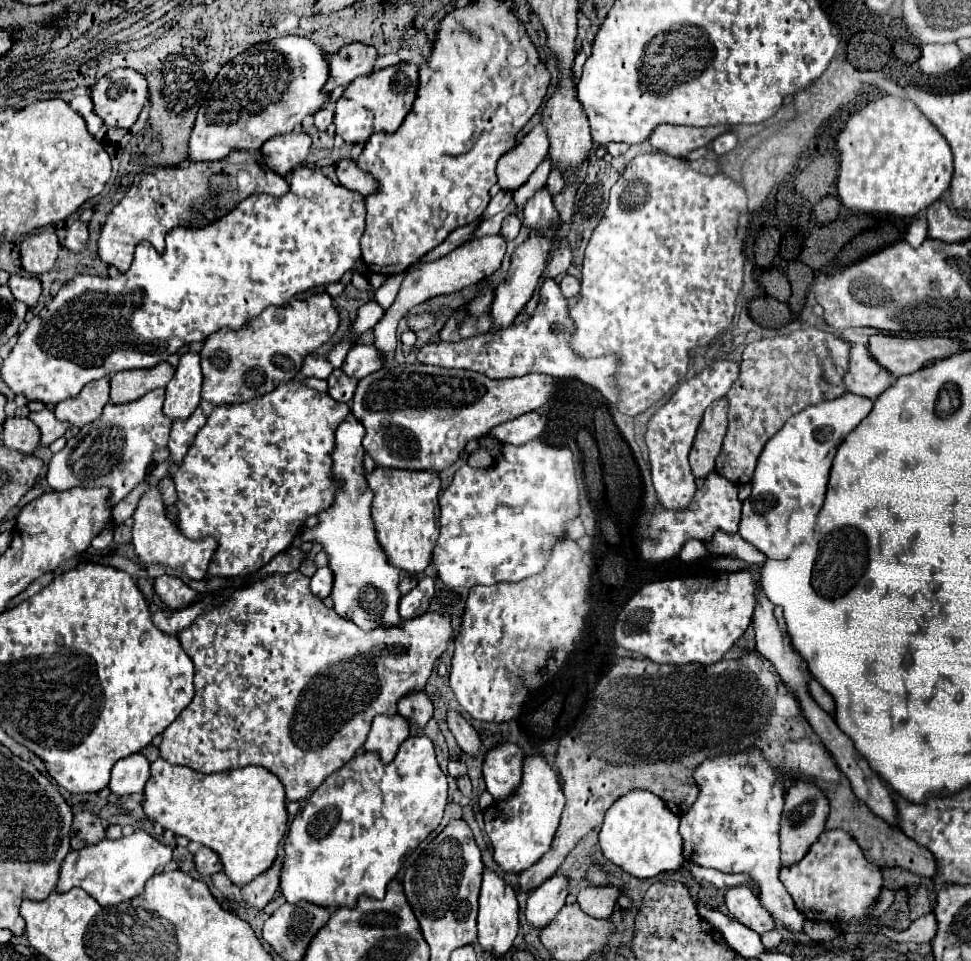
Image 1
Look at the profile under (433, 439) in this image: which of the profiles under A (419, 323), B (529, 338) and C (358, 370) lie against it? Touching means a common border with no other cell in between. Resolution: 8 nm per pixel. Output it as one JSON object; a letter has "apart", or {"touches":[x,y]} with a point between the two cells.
{"A":"apart","B":{"touches":[485,374]},"C":{"touches":[370,374]}}

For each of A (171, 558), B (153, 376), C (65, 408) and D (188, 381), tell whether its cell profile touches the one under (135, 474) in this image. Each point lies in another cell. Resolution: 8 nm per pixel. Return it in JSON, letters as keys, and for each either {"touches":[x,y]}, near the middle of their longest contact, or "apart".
{"A":{"touches":[147,471]},"B":{"touches":[138,398]},"C":{"touches":[96,418]},"D":{"touches":[162,407]}}

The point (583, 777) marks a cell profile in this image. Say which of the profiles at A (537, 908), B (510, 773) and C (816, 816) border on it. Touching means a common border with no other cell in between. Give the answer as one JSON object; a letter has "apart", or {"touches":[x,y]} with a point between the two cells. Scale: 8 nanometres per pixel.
{"A":{"touches":[543,882]},"B":"apart","C":{"touches":[825,796]}}

